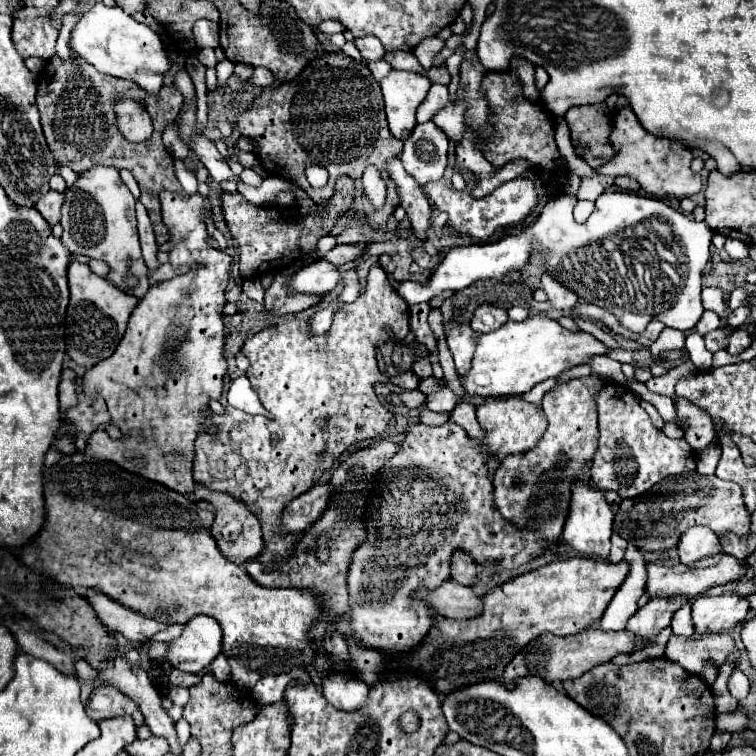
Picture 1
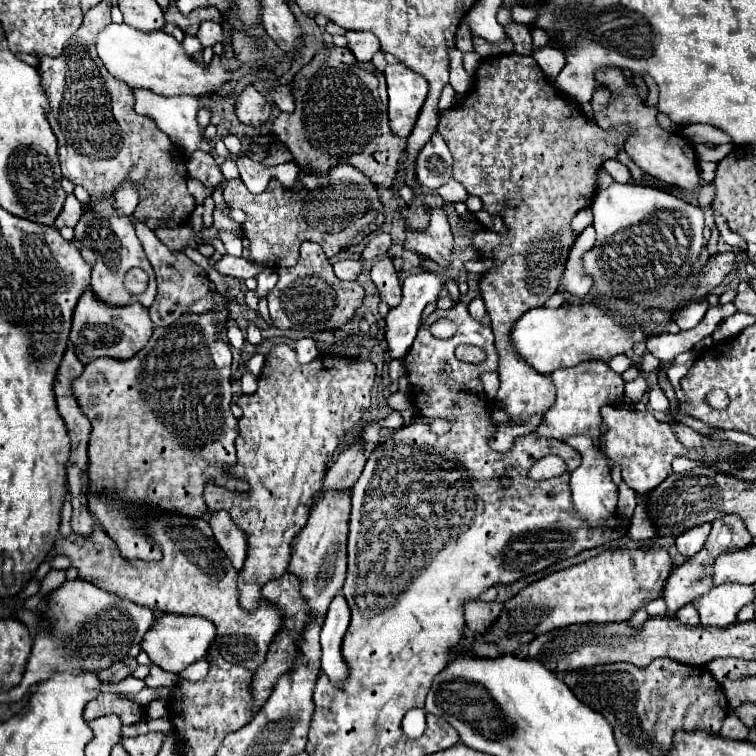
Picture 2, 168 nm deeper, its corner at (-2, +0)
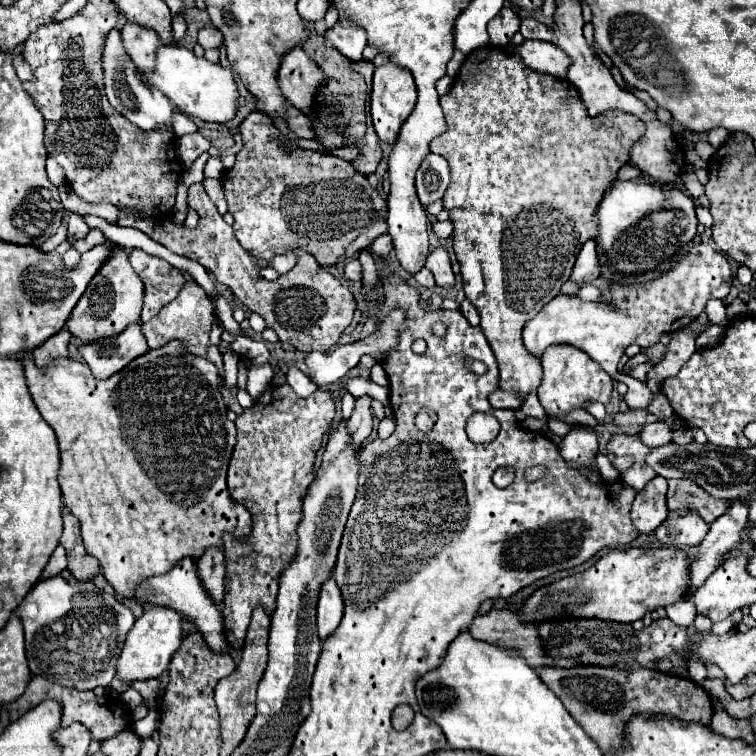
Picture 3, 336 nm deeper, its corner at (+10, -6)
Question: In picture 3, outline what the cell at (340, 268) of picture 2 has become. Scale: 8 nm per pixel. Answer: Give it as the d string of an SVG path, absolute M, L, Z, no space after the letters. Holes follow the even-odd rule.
M358 260L348 262L346 268L344 268L344 276L348 280L352 280L352 282L360 282L362 280L362 266L360 266L360 262Z

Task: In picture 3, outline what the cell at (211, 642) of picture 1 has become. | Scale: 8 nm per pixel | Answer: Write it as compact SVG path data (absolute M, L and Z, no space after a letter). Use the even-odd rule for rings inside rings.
M148 606L124 640L124 648L116 664L116 678L130 684L134 680L148 680L160 676L162 672L166 672L170 658L180 648L180 644L182 644L180 614L172 612L172 608Z

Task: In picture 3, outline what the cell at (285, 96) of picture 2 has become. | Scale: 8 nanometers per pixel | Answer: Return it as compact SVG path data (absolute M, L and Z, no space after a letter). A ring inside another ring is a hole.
M290 106L290 110L288 110L288 122L286 124L294 134L298 134L298 138L306 138L306 140L314 140L316 138L310 118L300 114L300 110L296 110L294 106Z

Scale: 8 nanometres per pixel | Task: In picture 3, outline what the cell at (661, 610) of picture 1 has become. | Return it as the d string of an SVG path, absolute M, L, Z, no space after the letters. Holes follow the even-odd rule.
M742 498L730 500L728 512L710 524L706 538L700 542L700 552L690 566L692 590L708 580L708 576L722 564L730 550L738 548L740 534L748 524L748 504L740 504L740 500Z

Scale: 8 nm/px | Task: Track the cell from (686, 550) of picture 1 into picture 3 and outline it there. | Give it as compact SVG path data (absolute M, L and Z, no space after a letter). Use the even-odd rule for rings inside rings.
M690 510L688 514L668 514L668 518L656 528L656 538L662 544L684 548L684 546L696 546L700 540L704 540L708 532L708 524L700 518L698 512Z

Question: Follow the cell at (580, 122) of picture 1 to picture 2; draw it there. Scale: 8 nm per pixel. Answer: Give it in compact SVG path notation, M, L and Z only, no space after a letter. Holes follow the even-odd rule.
M606 160L604 162L604 168L612 174L612 178L616 180L616 182L630 182L630 170L624 166L624 164L620 164L618 160Z

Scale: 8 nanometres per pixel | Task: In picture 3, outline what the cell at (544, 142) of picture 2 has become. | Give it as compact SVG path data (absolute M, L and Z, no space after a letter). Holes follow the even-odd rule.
M488 44L486 48L474 50L466 56L458 76L454 78L450 92L440 96L440 106L444 110L448 130L430 142L430 152L444 156L450 164L450 172L452 172L452 182L450 182L442 202L450 214L448 220L454 224L454 234L452 234L454 252L456 252L456 258L462 266L464 292L466 292L466 298L478 308L480 328L482 328L484 336L488 338L488 344L492 346L492 350L496 354L496 360L500 366L500 388L522 392L522 398L526 398L530 390L540 386L542 366L540 366L540 360L536 360L536 356L530 356L530 352L524 348L522 328L532 316L536 316L536 312L540 312L560 292L562 284L572 274L572 268L574 268L574 262L576 262L576 256L578 256L582 244L596 236L598 204L604 198L604 192L616 182L616 172L628 164L630 148L644 134L644 122L640 122L636 116L620 112L620 110L608 110L596 118L588 118L584 102L580 100L580 94L576 92L576 86L572 82L568 82L566 78L556 78L550 74L534 72L520 60L518 54L512 54L512 52L504 50L502 46L494 46L494 44Z

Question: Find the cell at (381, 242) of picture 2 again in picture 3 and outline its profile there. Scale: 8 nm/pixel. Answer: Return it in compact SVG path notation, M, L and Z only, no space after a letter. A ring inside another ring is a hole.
M388 234L378 236L378 238L372 242L370 252L372 252L374 256L388 256L388 254L392 252L392 238L390 238Z

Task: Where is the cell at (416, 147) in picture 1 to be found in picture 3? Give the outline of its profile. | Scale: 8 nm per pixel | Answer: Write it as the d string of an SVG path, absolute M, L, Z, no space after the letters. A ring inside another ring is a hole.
M428 154L416 174L416 190L422 206L426 208L428 204L442 200L448 184L450 184L448 162L438 154Z

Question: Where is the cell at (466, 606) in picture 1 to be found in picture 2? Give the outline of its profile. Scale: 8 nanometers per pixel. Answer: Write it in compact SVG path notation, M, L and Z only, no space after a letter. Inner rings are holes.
M466 600L464 602L464 618L468 630L474 634L482 634L500 614L502 602L484 602L484 600Z

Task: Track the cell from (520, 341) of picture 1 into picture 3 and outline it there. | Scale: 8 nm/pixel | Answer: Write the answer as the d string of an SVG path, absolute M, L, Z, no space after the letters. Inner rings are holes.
M698 244L662 276L642 284L612 284L602 292L600 300L584 302L578 296L558 294L546 304L536 318L524 328L524 346L534 356L552 344L572 344L596 360L610 376L630 344L642 348L658 344L662 334L686 328L712 298L726 298L732 286L732 268L728 260L712 246Z

